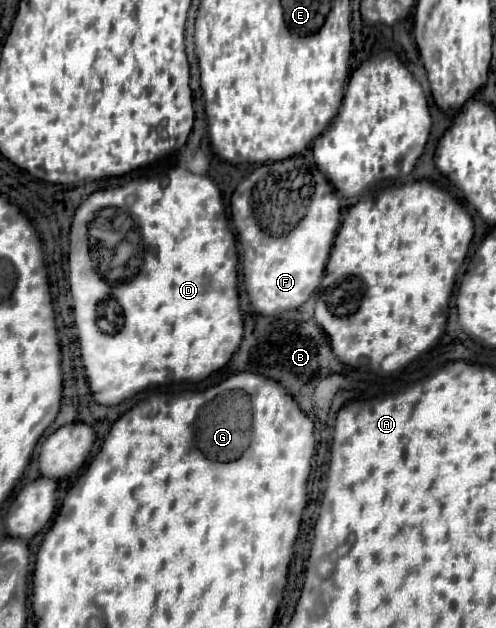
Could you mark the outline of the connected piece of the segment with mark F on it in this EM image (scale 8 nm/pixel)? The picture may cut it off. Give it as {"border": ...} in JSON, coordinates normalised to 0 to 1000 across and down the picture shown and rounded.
{"border":[[[627,269],[635,279],[635,311],[627,311],[627,330],[599,361],[575,377],[550,377],[522,361],[506,361],[506,349],[470,349],[482,355],[482,381],[490,381],[490,438],[506,486],[526,502],[550,502],[607,489],[627,467],[647,454],[655,419],[688,352],[683,311],[643,269]]]}

